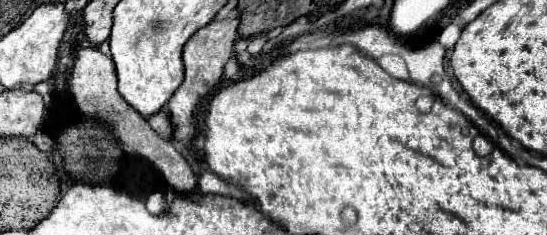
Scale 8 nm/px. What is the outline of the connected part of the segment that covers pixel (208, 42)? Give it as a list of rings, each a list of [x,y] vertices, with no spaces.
[[[226,18],[226,20],[212,20],[210,24],[206,24],[204,28],[200,28],[186,44],[184,44],[184,68],[186,68],[186,76],[184,82],[180,84],[178,92],[174,92],[174,96],[170,98],[168,110],[170,110],[170,120],[174,124],[174,138],[182,140],[186,144],[190,144],[190,140],[194,138],[194,110],[200,102],[200,96],[206,94],[210,88],[214,88],[218,84],[218,80],[222,78],[224,72],[224,64],[226,60],[232,56],[234,52],[234,40],[238,38],[238,18]]]

